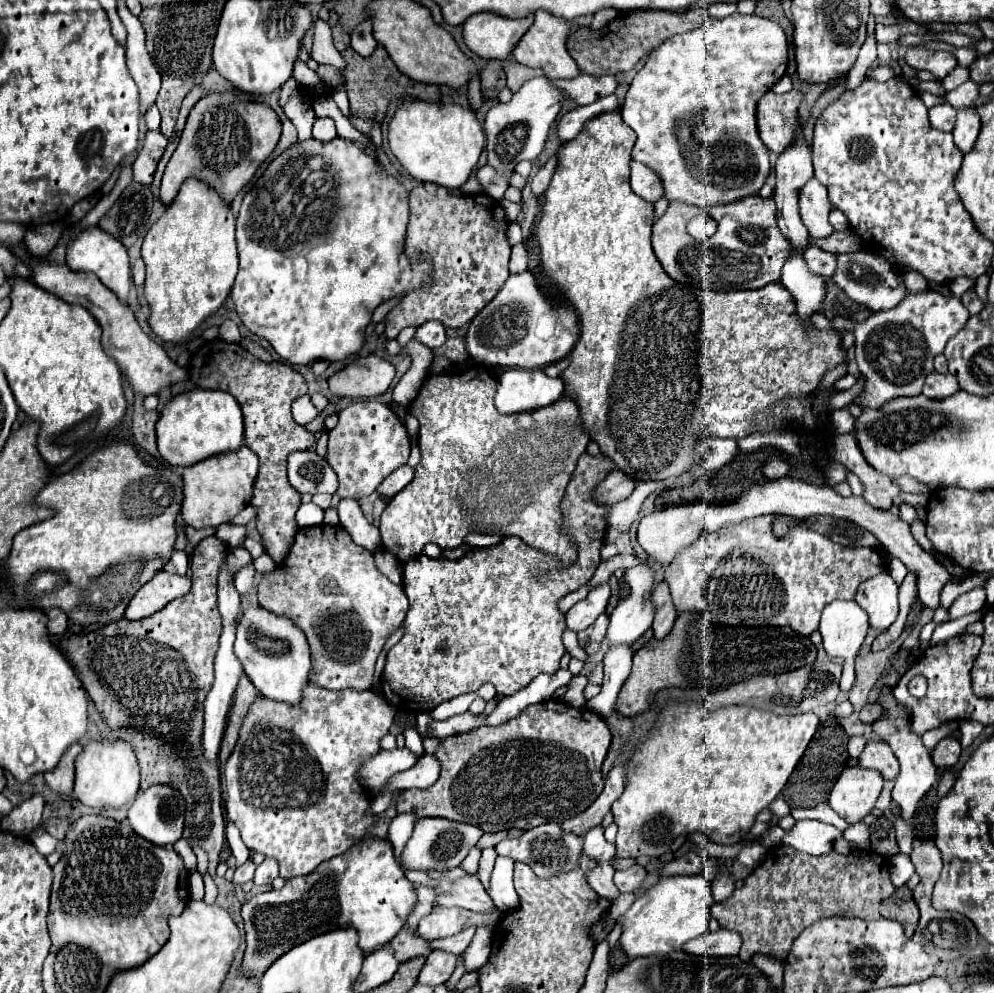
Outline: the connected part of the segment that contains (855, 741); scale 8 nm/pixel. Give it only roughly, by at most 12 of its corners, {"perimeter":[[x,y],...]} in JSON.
{"perimeter":[[850,737],[848,753],[856,759],[866,747],[864,737]]}

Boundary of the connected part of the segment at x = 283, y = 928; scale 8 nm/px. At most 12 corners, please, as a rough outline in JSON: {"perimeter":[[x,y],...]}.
{"perimeter":[[364,839],[242,905],[240,973],[346,927],[368,955],[398,935],[414,885]]}

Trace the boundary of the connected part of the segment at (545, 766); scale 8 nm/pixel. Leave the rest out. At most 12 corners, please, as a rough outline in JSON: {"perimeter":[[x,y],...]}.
{"perimeter":[[564,701],[446,737],[398,813],[484,833],[602,793],[604,717]]}

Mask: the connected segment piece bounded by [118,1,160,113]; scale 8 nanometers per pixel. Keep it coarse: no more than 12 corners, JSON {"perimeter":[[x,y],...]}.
{"perimeter":[[124,1],[118,13],[128,31],[126,63],[140,89],[140,111],[160,91],[160,73],[146,49],[146,33]]}

